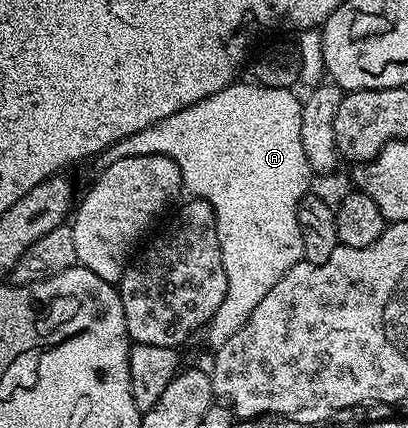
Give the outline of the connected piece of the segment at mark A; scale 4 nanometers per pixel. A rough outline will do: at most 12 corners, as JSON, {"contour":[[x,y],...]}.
{"contour":[[237,81],[120,139],[216,215],[226,345],[304,259],[301,96]]}

